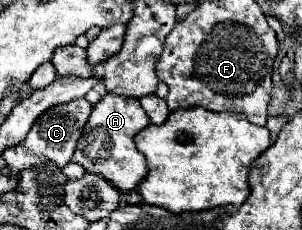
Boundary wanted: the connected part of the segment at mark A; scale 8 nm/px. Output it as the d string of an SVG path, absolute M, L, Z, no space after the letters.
M105 93L105 97L93 105L89 121L83 129L81 141L75 149L73 161L83 165L87 171L97 171L109 183L113 183L121 193L131 191L147 173L145 157L137 151L133 137L149 125L149 117L135 97L121 97L115 93Z

